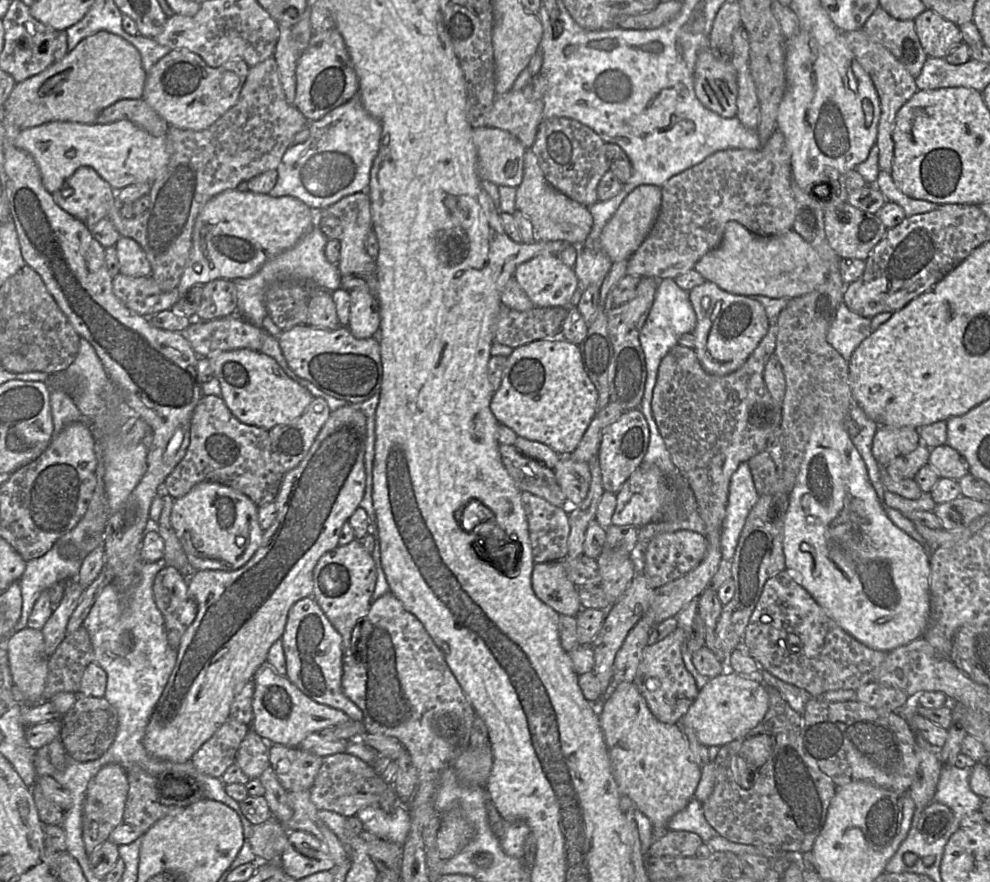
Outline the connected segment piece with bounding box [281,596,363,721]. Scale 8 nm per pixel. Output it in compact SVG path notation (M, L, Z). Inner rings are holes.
M313 596L296 602L288 613L281 637L286 658L286 677L313 701L343 711L354 721L362 721L361 709L343 692L342 636L331 624Z

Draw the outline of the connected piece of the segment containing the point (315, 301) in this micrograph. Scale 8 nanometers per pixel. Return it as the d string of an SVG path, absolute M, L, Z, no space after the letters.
M316 288L313 291L308 303L306 324L325 329L333 329L340 325L330 291L323 288Z

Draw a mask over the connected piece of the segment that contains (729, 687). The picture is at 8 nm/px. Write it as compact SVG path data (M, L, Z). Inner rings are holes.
M730 670L711 678L699 691L681 726L690 727L698 740L707 747L722 746L746 734L764 718L769 708L765 684L756 677L747 677Z

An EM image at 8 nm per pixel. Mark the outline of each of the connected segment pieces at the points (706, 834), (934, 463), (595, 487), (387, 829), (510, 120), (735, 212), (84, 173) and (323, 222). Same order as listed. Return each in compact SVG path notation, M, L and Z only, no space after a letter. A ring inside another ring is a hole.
M693 797L688 805L677 812L668 822L669 830L684 830L698 834L707 843L717 831L707 822L703 803Z
M948 444L931 448L928 464L940 478L950 478L958 481L969 473L967 461Z
M595 456L587 464L591 472L588 494L578 507L568 507L570 531L566 558L570 559L583 555L583 544L587 527L595 519L597 506L604 493L598 457Z
M368 806L360 809L356 816L363 824L363 831L390 843L403 845L410 832L409 807L398 806L386 812L380 807Z
M536 75L523 89L496 95L486 126L511 133L526 149L531 149L543 121L544 90L545 79Z
M776 129L760 149L727 149L713 153L699 164L671 177L661 187L660 213L650 233L627 260L627 275L675 279L694 269L697 261L719 246L725 225L737 221L759 236L777 236L793 228L796 202L792 191L791 153L783 133Z
M82 166L66 180L68 185L65 193L72 189L72 194L65 197L59 190L52 193L55 203L64 211L81 220L86 226L94 226L98 221L107 217L110 207L116 200L116 190L105 181L93 168Z
M368 190L347 195L322 210L315 210L315 212L316 225L328 239L337 239L341 244L340 258L337 262L340 275L352 273L375 274L376 260L365 249L366 238L372 230L371 200Z

